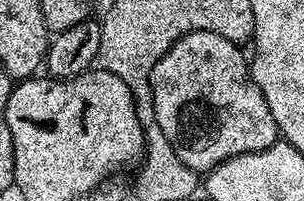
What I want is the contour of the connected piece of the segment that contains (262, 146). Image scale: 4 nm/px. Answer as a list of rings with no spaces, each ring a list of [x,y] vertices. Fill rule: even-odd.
[[[194,31],[177,40],[169,53],[165,53],[165,57],[161,57],[153,67],[151,88],[157,125],[161,125],[165,137],[169,137],[173,153],[177,153],[177,157],[181,157],[181,161],[194,171],[206,173],[227,159],[264,151],[280,138],[279,127],[273,121],[273,113],[269,113],[265,93],[251,76],[248,56],[239,51],[242,51],[240,44],[217,33]]]

